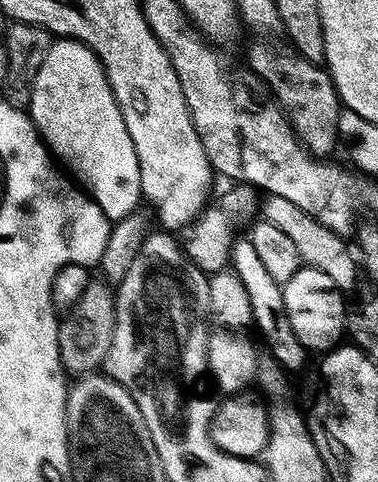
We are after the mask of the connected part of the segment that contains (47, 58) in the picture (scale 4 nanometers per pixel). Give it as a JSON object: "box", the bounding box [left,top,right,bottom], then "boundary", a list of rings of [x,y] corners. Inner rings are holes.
{"box":[28,37,143,223],"boundary":[[[72,37],[51,40],[50,49],[44,55],[39,73],[35,75],[28,112],[51,154],[59,162],[67,161],[70,164],[69,172],[81,182],[85,192],[94,198],[100,211],[104,211],[104,215],[111,223],[123,220],[129,213],[139,208],[143,196],[136,147],[132,147],[132,135],[128,135],[128,127],[124,127],[124,115],[112,93],[106,68],[85,43]]]}

